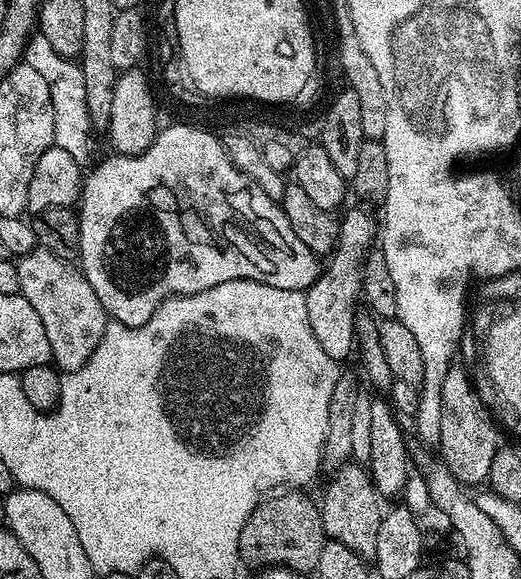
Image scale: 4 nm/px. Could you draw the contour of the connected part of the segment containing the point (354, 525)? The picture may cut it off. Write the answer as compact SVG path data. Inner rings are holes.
M348 462L338 469L339 472L327 484L321 499L323 530L330 539L349 546L357 555L364 558L374 557L377 550L377 530L381 530L384 509L379 508L381 497L375 490L371 473L362 463Z

